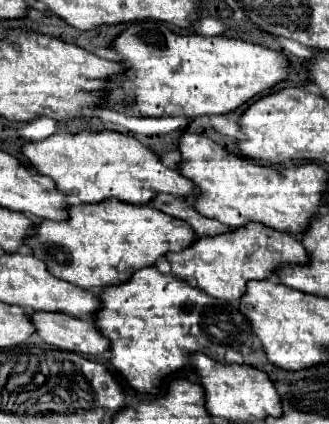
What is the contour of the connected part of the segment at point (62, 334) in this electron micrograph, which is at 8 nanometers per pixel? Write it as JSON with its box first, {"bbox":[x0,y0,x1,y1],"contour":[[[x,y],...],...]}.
{"bbox":[31,313,111,355],"contour":[[[33,313],[31,317],[39,339],[51,347],[83,355],[99,355],[111,347],[109,339],[105,339],[89,319],[77,319],[61,313]]]}

